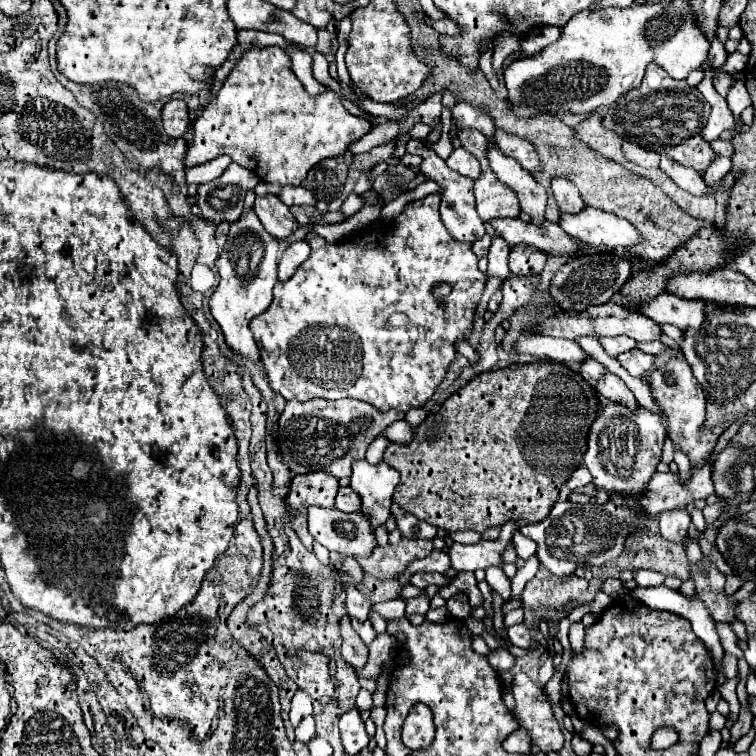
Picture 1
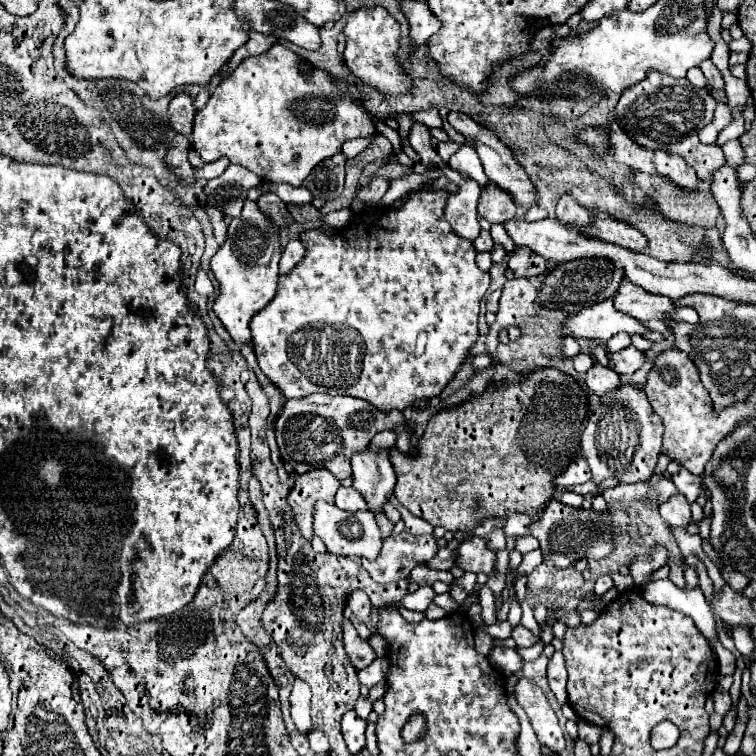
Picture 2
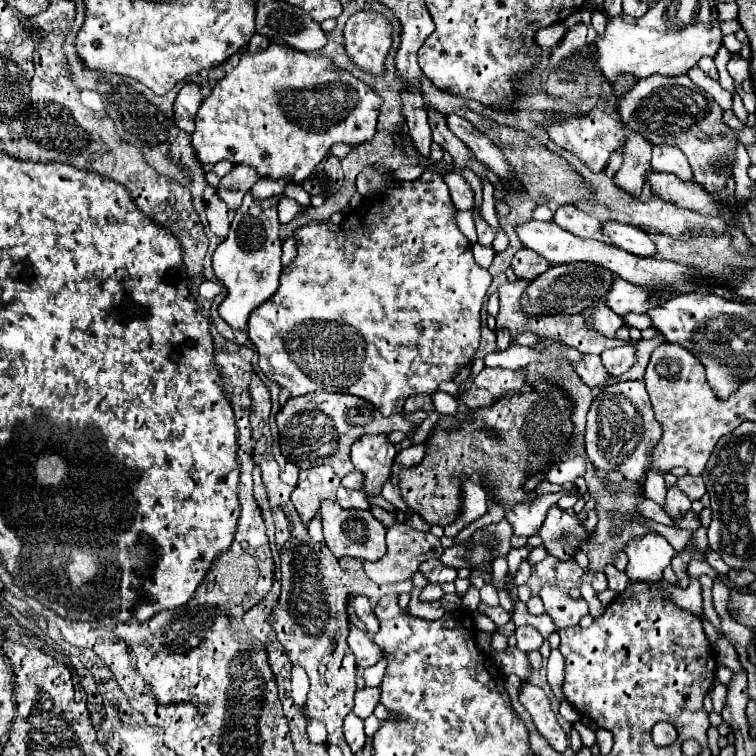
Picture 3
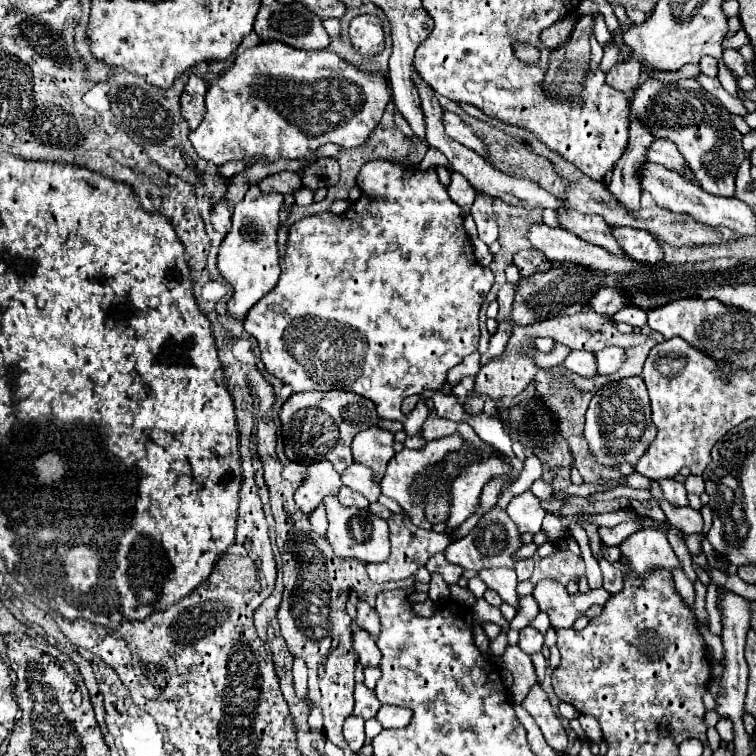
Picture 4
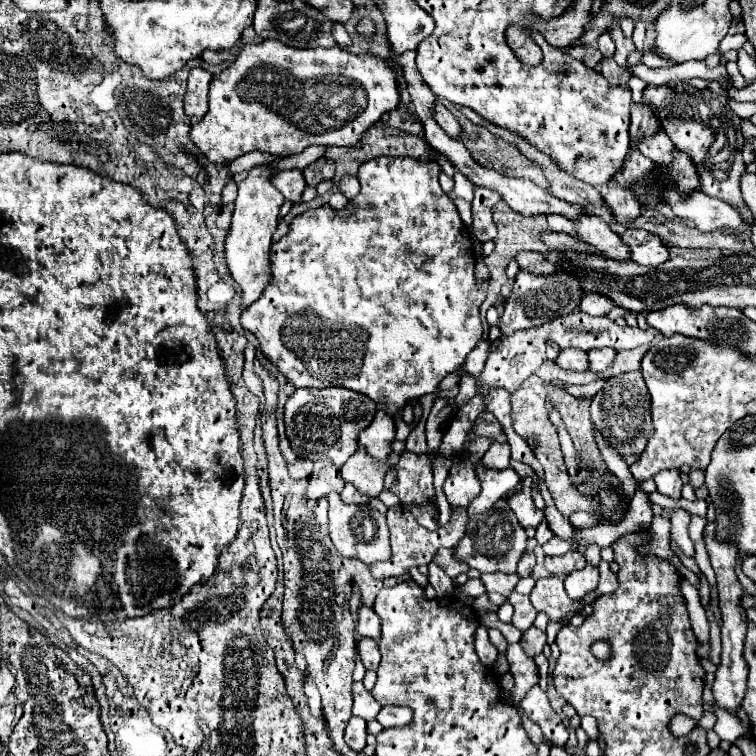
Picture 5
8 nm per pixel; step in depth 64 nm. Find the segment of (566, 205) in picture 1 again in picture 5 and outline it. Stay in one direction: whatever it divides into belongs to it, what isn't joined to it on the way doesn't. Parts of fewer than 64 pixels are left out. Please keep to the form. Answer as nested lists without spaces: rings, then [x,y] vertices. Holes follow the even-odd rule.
[[[580,216],[580,220],[572,220],[576,234],[586,242],[592,244],[596,250],[606,254],[612,260],[630,260],[628,246],[622,244],[616,232],[600,216]]]

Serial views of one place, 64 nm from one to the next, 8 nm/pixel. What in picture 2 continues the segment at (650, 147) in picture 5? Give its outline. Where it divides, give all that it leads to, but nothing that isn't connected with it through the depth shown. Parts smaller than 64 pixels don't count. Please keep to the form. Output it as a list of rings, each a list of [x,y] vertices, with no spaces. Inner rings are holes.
[[[654,152],[654,162],[656,162],[656,172],[670,178],[680,188],[684,190],[698,188],[696,170],[692,170],[680,156],[668,154],[668,152]]]

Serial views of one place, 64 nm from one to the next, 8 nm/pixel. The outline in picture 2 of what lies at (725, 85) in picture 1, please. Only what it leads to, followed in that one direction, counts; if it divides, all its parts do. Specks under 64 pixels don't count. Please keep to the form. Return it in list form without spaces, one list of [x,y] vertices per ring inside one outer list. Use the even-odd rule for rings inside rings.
[[[704,60],[700,64],[700,68],[704,68],[704,76],[708,80],[708,84],[712,84],[712,88],[716,88],[718,92],[724,92],[724,78],[720,74],[720,70],[710,62],[710,60]],[[708,68],[708,70],[706,70]]]

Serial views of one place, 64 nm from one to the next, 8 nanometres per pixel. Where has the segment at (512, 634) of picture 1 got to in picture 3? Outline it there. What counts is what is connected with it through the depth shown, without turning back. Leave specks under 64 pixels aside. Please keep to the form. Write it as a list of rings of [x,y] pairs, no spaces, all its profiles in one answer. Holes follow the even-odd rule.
[[[518,626],[516,632],[514,632],[516,640],[518,640],[518,650],[522,652],[532,652],[532,650],[538,650],[544,642],[544,638],[540,636],[540,632],[532,626]]]

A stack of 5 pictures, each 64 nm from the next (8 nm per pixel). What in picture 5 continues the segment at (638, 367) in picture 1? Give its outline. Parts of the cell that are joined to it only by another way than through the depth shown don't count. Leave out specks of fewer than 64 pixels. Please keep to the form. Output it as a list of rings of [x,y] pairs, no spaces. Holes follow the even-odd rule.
[[[602,348],[602,350],[590,350],[590,370],[592,372],[604,372],[612,366],[614,358],[616,358],[616,350],[614,348]]]

